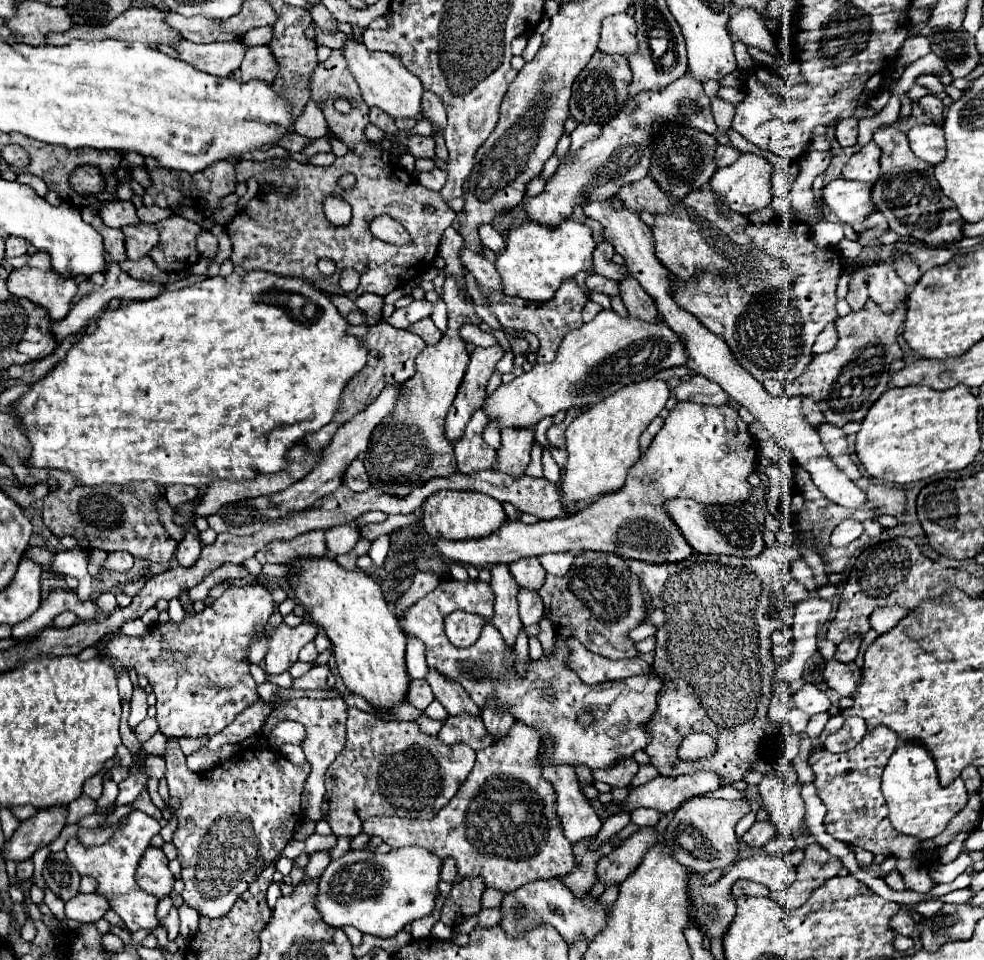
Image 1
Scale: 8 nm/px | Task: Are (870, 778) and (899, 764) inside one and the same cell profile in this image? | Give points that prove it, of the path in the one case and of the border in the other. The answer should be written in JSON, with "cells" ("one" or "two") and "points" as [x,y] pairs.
{"cells":"two","points":[[899,740],[898,747],[890,755],[889,761],[883,770],[881,794],[887,805],[888,817],[892,827],[898,833],[911,835],[920,840]]}

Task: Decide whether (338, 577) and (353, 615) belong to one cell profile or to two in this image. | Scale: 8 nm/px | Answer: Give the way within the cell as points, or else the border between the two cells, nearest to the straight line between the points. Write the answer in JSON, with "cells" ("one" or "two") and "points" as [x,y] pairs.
{"cells":"one","points":[[347,596]]}

